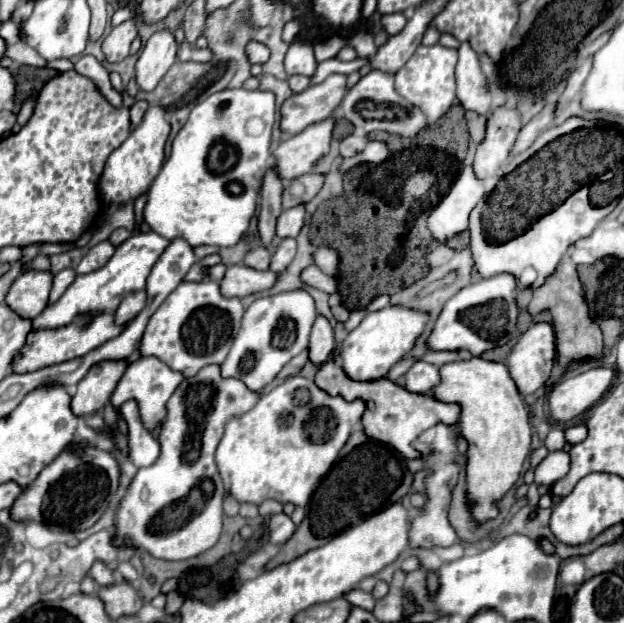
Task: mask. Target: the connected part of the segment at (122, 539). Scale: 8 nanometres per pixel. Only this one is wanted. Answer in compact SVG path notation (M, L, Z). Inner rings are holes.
M204 367L200 375L186 379L168 401L168 415L164 419L164 429L160 433L160 457L150 467L138 469L134 479L130 481L118 509L114 521L114 547L136 547L148 551L152 557L168 559L168 561L182 561L196 557L210 547L216 545L220 531L222 531L222 499L224 499L224 485L218 475L214 463L214 451L224 435L226 421L232 417L240 417L250 411L258 401L258 393L248 391L244 383L238 379L222 379L218 367Z

